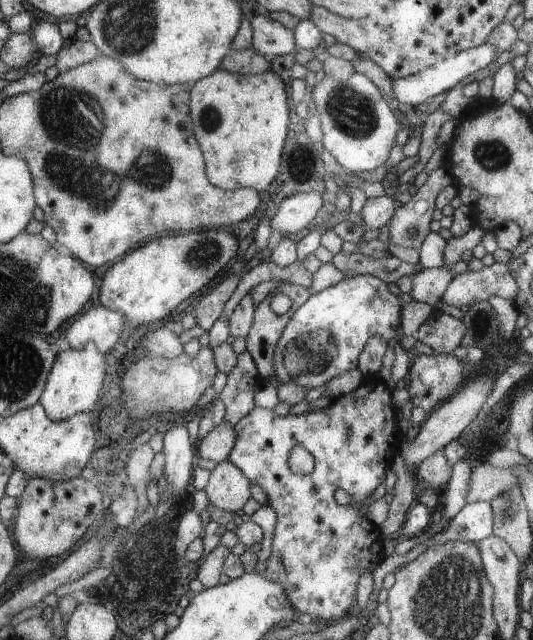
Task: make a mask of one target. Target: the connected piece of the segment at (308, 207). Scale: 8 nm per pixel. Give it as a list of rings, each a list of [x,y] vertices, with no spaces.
[[[312,191],[282,198],[270,217],[271,232],[275,230],[283,237],[300,236],[305,226],[317,216],[317,212],[327,207],[322,194]]]

